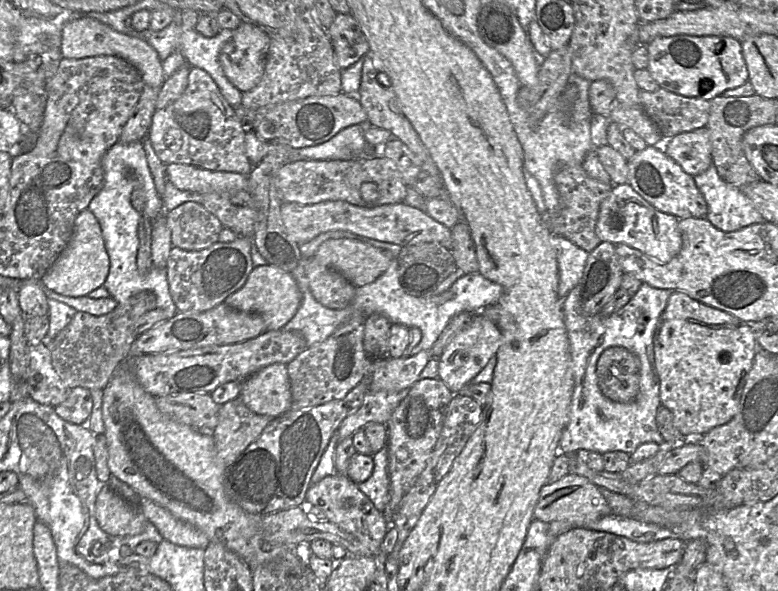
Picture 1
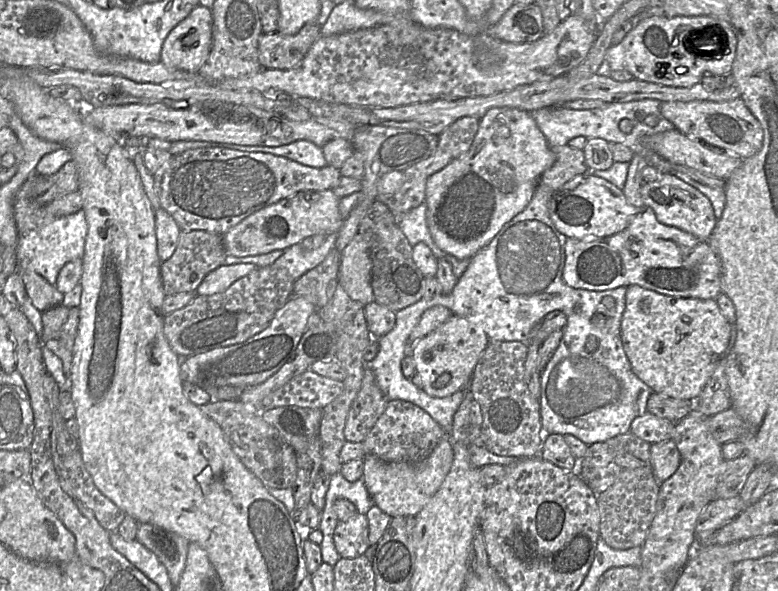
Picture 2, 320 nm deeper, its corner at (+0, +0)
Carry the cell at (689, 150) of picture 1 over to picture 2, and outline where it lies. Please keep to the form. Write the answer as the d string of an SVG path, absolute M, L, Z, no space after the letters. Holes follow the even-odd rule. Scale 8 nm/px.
M635 154L629 163L623 192L634 209L634 217L625 230L609 237L567 238L565 283L572 288L595 291L638 285L673 297L716 299L722 292L719 256L707 240L658 221L641 194L642 171L649 164L640 154Z

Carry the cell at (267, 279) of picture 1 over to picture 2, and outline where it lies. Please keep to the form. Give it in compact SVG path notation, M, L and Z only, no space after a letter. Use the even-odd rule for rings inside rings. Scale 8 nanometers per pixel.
M250 263L222 265L210 272L199 285L197 295L212 295L228 289L240 278L250 274L257 266Z

